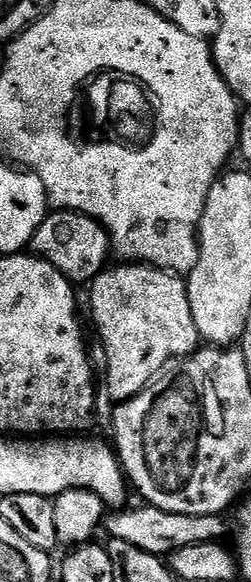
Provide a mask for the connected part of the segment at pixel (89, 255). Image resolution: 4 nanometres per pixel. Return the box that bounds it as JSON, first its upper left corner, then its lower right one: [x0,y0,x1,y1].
[30,211,113,287]

